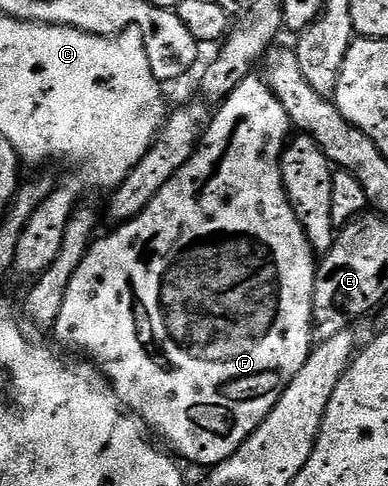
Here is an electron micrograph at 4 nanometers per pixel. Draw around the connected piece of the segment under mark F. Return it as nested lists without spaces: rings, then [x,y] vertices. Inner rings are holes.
[[[258,76],[240,82],[229,98],[222,99],[202,135],[198,149],[187,160],[186,166],[180,168],[180,172],[176,172],[172,180],[168,180],[168,184],[156,192],[156,196],[152,196],[152,204],[148,204],[148,208],[144,208],[144,212],[135,218],[115,225],[114,234],[91,242],[84,260],[80,260],[80,268],[72,272],[68,292],[64,292],[64,308],[60,308],[60,316],[52,327],[52,333],[64,345],[79,350],[82,353],[79,355],[100,368],[122,399],[122,405],[137,414],[179,459],[187,458],[205,468],[219,466],[228,460],[228,456],[235,454],[240,444],[244,444],[244,440],[250,438],[256,428],[260,428],[260,424],[276,408],[296,372],[304,368],[304,360],[308,360],[312,349],[314,281],[318,268],[314,249],[310,246],[308,236],[304,236],[304,228],[300,228],[300,220],[296,220],[296,212],[282,183],[282,151],[291,134],[288,112],[267,83],[261,77],[258,79]]]

